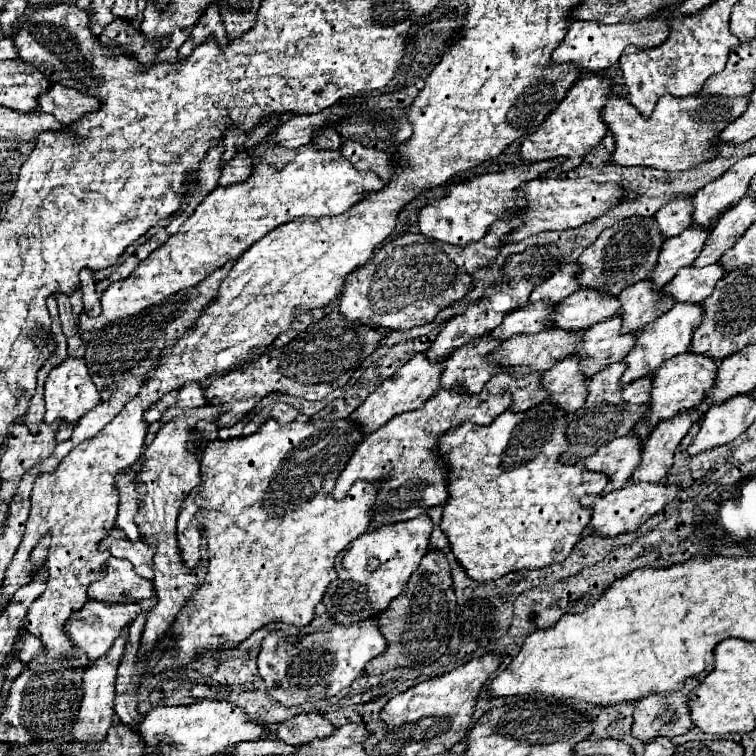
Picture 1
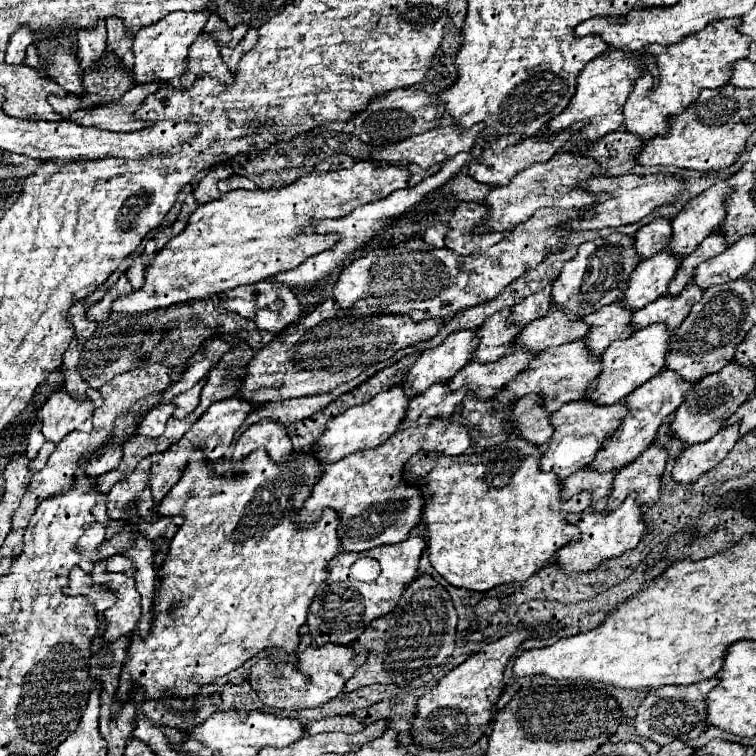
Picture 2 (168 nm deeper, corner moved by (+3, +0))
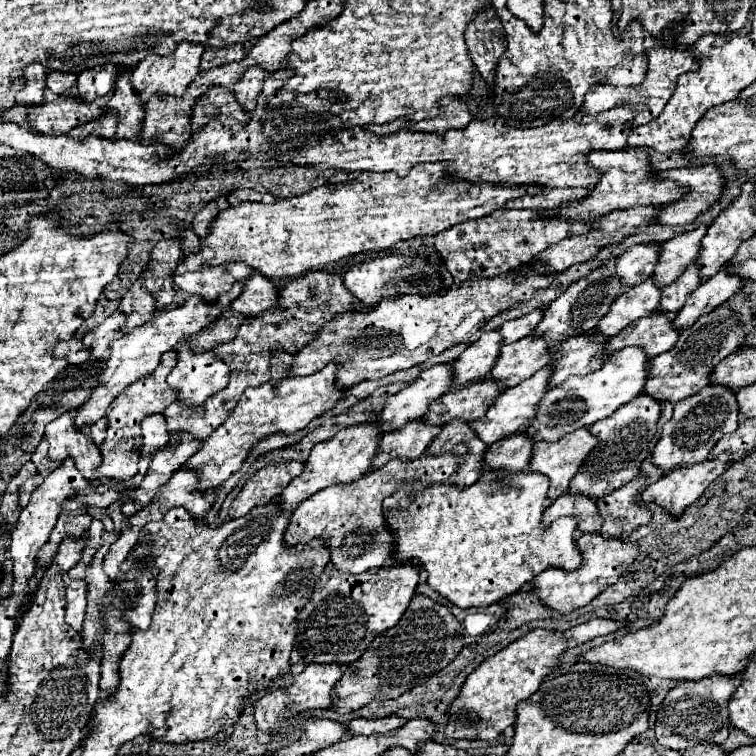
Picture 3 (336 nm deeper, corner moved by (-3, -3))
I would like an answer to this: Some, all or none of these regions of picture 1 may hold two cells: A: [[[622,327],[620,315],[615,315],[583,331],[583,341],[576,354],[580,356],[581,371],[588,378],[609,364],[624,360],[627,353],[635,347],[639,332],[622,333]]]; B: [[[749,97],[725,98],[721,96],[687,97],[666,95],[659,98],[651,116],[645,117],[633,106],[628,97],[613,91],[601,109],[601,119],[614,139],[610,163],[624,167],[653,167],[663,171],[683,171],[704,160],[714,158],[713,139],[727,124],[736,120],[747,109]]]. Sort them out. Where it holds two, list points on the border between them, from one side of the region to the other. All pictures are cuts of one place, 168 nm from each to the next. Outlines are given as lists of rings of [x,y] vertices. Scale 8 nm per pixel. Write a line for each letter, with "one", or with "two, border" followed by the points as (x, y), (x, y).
A: one
B: one

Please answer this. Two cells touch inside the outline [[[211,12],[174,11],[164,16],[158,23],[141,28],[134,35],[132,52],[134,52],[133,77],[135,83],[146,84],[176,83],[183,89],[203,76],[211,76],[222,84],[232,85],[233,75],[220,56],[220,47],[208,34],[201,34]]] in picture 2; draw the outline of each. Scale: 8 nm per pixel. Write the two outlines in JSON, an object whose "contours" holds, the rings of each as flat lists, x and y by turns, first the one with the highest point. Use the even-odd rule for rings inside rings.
{"contours":[[[208,10,202,12,174,11,164,16,158,23,141,28,134,35,132,43,135,83,178,82,178,79,184,75,184,71,188,69,190,46,200,37,210,15,211,12]],[[201,34,190,46,188,69,178,79,178,86,189,89,203,76,211,76,222,84,232,85,233,75,220,56,220,47,208,34]]]}

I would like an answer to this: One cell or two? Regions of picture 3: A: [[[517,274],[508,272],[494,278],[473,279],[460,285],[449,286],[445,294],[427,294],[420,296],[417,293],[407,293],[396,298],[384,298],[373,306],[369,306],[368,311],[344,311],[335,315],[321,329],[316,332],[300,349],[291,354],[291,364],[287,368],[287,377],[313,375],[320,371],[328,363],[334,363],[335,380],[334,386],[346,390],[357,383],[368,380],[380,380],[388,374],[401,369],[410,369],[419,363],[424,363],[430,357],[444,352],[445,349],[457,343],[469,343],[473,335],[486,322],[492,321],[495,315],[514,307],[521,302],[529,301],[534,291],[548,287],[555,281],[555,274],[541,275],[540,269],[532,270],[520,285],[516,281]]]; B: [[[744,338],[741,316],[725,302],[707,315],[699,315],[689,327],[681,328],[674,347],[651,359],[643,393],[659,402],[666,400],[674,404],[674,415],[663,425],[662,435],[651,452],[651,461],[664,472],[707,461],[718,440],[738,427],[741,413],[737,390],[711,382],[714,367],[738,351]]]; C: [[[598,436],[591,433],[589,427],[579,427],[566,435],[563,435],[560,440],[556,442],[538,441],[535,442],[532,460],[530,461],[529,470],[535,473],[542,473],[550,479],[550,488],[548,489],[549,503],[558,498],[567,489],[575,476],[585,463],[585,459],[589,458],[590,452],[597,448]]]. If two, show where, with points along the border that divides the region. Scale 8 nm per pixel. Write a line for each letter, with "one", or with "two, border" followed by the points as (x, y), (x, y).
A: one
B: two, border (710, 384), (678, 400), (674, 404)
C: one

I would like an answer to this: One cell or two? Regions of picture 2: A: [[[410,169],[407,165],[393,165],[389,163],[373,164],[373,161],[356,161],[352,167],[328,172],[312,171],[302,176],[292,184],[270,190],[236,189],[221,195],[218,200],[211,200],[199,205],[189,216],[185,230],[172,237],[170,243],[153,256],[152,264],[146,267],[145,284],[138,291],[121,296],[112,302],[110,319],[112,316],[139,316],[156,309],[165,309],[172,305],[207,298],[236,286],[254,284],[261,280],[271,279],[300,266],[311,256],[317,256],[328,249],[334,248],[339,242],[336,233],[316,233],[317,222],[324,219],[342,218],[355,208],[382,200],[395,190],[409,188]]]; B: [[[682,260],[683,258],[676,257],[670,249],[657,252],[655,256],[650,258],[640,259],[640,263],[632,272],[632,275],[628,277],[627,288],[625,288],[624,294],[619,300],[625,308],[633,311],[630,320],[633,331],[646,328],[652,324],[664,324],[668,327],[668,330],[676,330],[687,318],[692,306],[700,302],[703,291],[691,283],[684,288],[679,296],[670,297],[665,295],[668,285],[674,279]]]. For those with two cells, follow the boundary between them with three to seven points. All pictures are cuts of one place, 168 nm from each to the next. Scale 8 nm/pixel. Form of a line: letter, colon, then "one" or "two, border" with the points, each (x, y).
A: one
B: two, border (665, 295), (649, 302), (633, 311)

